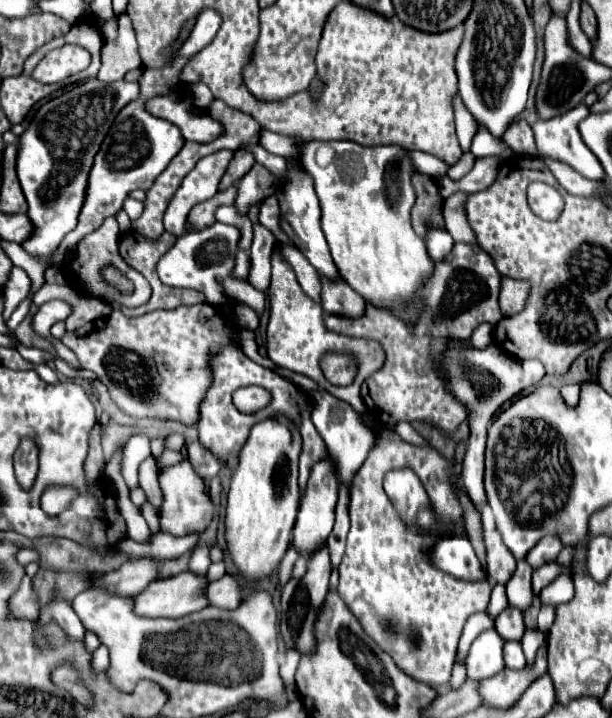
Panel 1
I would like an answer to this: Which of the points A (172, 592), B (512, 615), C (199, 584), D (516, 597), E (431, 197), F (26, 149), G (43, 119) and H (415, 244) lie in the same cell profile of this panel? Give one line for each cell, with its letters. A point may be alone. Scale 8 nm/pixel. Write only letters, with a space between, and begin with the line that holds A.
A C
B
D
E
F G
H

